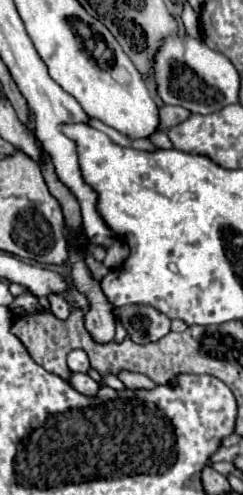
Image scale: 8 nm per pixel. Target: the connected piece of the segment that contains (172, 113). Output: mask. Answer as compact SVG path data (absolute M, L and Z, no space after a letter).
M164 105L158 109L158 117L160 117L160 123L158 123L158 129L160 131L168 131L172 125L178 125L180 121L184 121L184 117L188 117L188 109L184 107L178 107L178 105Z

